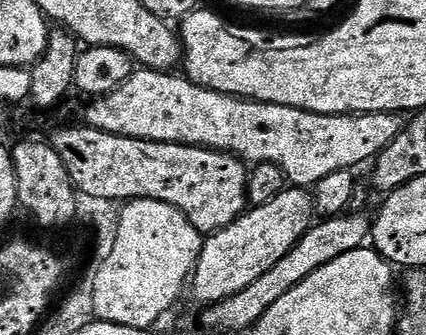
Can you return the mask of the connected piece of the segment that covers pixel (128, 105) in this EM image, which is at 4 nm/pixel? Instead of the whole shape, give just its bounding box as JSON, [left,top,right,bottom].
[85,69,404,189]

